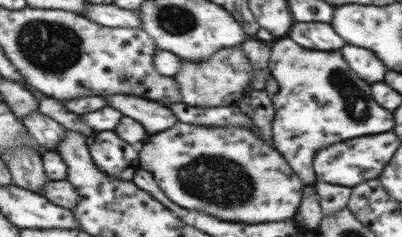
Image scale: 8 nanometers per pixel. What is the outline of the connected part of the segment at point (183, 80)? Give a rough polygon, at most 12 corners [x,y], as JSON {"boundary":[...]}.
{"boundary":[[241,48],[203,62],[182,59],[172,76],[182,101],[237,104],[252,79]]}

